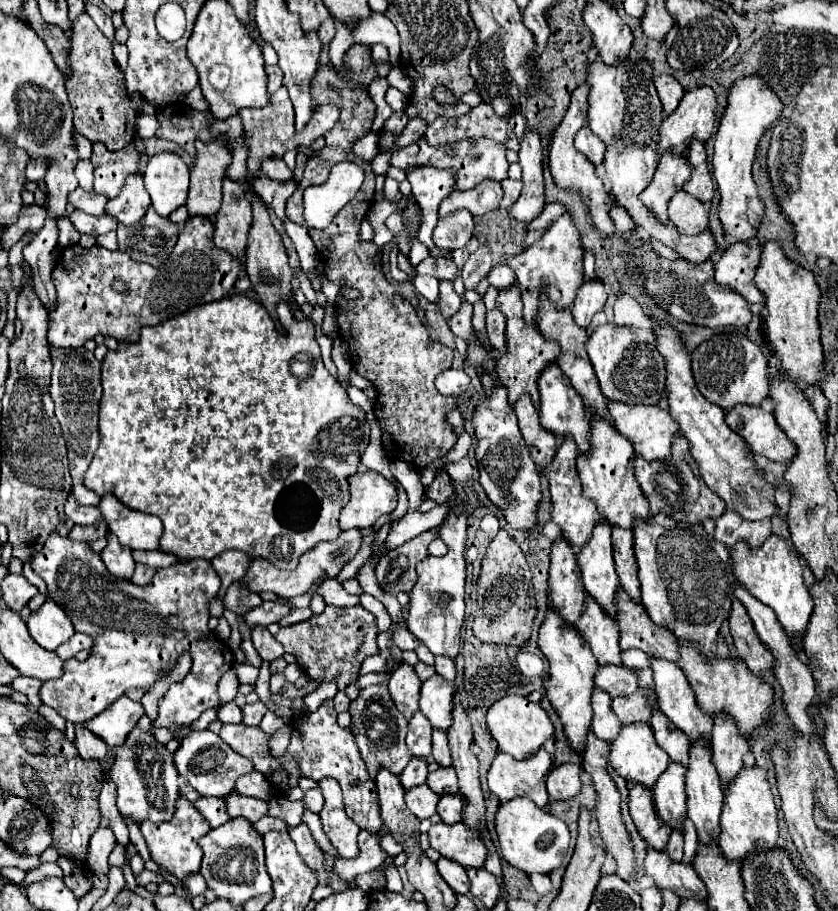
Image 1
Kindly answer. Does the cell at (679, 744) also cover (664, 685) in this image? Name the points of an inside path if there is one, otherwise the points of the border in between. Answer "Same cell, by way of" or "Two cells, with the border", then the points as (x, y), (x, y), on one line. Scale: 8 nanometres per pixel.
Two cells, with the border (656, 707), (663, 711), (664, 716), (671, 720), (672, 726), (684, 731), (684, 734), (691, 741)

